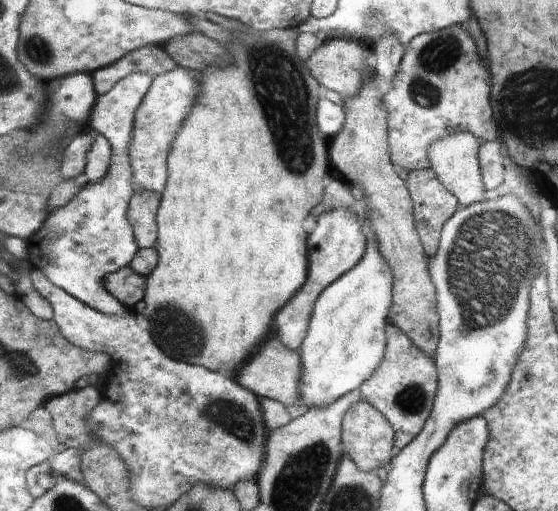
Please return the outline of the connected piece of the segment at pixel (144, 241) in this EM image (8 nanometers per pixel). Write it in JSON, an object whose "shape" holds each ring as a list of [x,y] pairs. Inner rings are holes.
{"shape":[[[138,191],[133,197],[129,218],[136,228],[140,248],[156,248],[160,242],[158,215],[162,201],[163,194],[157,191]]]}

